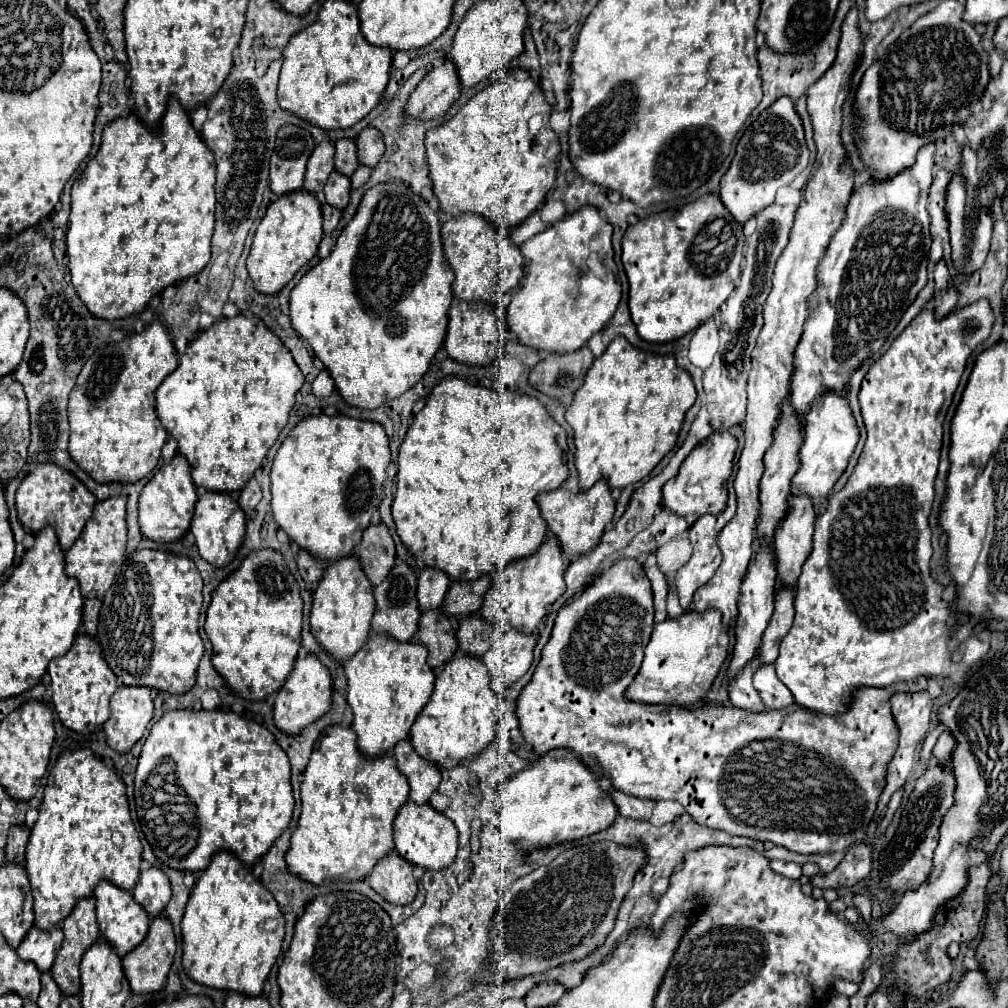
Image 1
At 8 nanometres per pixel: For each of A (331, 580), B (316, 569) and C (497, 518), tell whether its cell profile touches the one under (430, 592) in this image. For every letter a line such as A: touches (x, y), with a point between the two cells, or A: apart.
A: apart
B: apart
C: touches (441, 571)

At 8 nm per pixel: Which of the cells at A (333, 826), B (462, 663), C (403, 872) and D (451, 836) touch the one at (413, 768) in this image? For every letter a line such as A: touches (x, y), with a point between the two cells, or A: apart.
A: touches (402, 774)
B: touches (420, 755)
C: apart
D: touches (418, 803)

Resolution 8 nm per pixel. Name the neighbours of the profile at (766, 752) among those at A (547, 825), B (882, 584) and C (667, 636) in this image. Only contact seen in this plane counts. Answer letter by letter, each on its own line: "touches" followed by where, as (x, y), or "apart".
A: touches (578, 758)
B: touches (849, 702)
C: touches (636, 675)

